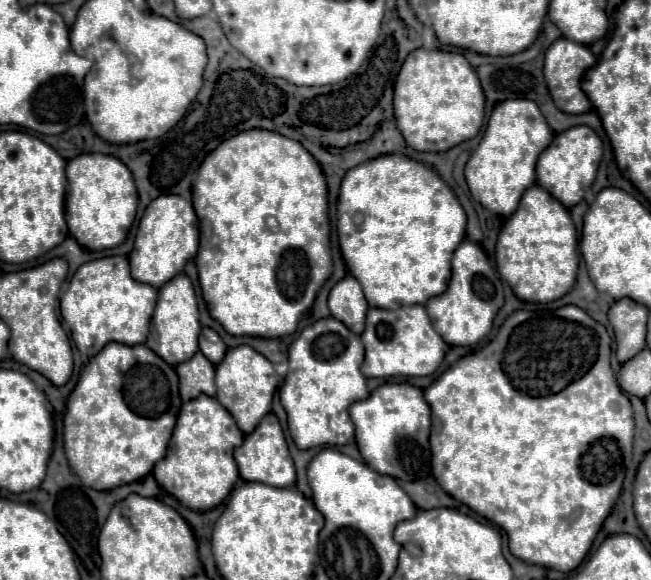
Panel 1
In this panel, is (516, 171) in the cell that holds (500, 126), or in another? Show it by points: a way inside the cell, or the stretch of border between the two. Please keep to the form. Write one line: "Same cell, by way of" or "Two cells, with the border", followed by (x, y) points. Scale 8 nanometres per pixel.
Same cell, by way of (516, 147), (508, 169)

